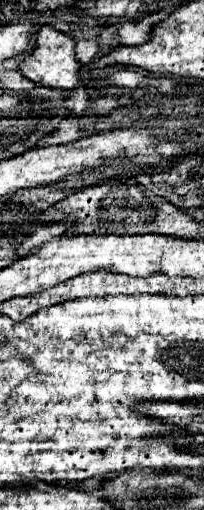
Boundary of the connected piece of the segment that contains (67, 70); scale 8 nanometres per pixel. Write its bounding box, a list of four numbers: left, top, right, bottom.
[21,26,81,90]

